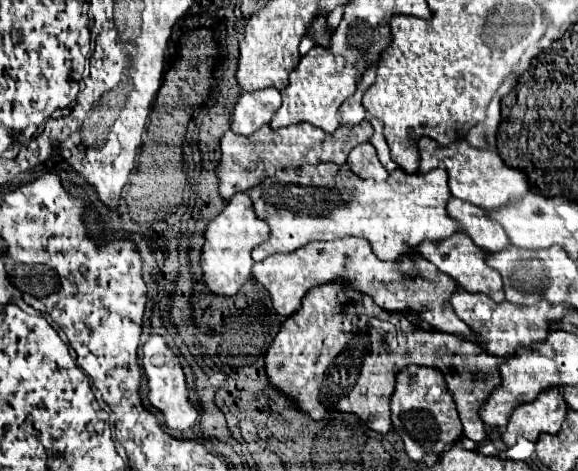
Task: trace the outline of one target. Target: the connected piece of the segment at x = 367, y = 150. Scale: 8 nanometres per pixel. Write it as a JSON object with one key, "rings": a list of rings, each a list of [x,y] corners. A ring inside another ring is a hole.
{"rings":[[[361,143],[357,145],[347,159],[347,165],[351,167],[351,171],[361,177],[361,179],[375,179],[375,181],[385,181],[389,177],[389,173],[385,171],[385,167],[375,159],[375,151],[371,143]]]}

